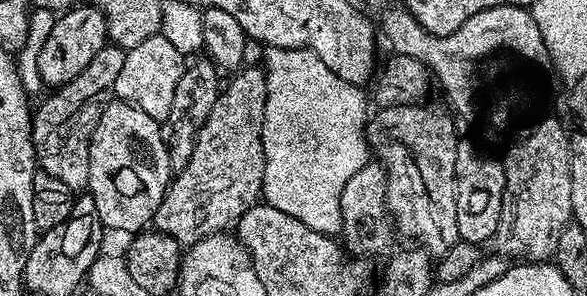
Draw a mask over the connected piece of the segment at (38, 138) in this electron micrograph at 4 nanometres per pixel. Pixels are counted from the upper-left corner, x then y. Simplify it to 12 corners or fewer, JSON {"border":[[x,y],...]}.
{"border":[[105,45],[32,116],[39,170],[87,192],[125,54]]}

